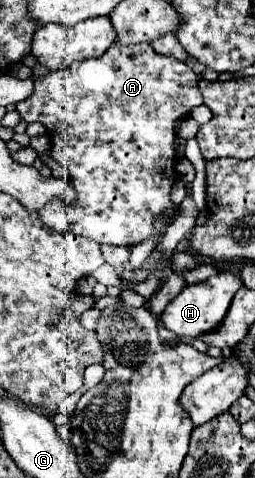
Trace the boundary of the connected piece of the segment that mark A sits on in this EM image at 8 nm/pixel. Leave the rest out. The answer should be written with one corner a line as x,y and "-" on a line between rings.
117,41
97,59
85,59
35,79
33,95
17,103
17,111
27,123
39,121
47,127
51,157
68,170
77,193
75,205
67,205
61,199
51,199
43,205
39,209
41,225
61,235
73,231
75,235
109,245
141,243
151,235
157,235
157,221
163,221
167,229
175,221
177,211
177,205
171,201
173,181
179,177
175,171
175,129
177,121
185,119
191,107
203,103
197,81
197,73
187,63
155,53
149,43
123,45

